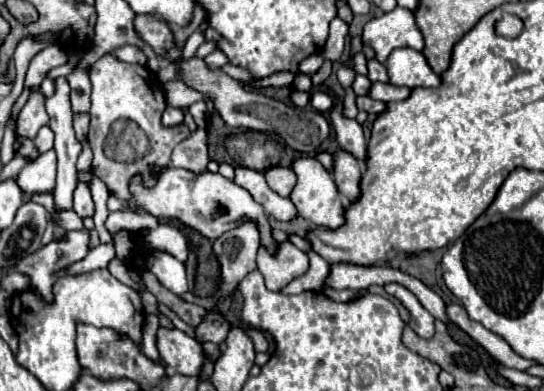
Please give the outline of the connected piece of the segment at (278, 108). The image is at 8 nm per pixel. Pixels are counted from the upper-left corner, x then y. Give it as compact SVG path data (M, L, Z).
M188 59L188 61L182 61L180 63L180 71L182 71L182 79L202 91L206 97L212 97L214 99L214 105L218 109L218 113L222 115L222 119L226 121L226 125L230 127L242 127L242 129L254 129L254 131L264 131L264 133L276 133L280 135L292 149L300 151L300 153L314 153L320 143L328 137L330 133L330 125L328 121L324 119L322 113L314 111L314 109L296 109L292 105L286 105L282 101L276 101L276 99L268 99L260 93L254 93L254 91L246 91L244 85L228 75L224 75L220 69L216 71L210 71L202 59Z

